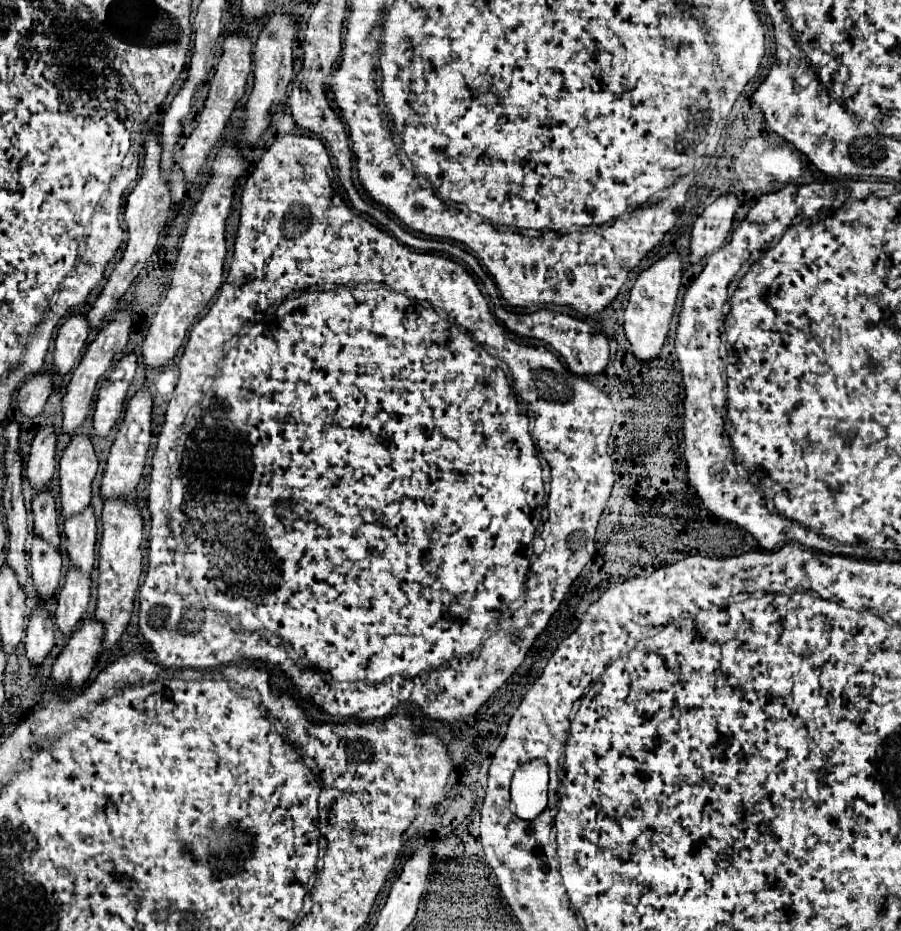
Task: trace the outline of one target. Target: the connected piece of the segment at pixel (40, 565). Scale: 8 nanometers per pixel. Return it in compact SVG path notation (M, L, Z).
M34 537L30 549L30 567L32 567L32 581L38 591L40 603L46 603L56 595L60 583L60 573L62 573L60 551L48 545L46 541Z

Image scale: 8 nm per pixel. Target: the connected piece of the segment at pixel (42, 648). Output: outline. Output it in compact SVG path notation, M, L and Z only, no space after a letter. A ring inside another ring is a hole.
M38 605L30 617L26 629L26 659L32 667L40 667L42 661L48 657L50 649L54 647L54 623L44 605Z

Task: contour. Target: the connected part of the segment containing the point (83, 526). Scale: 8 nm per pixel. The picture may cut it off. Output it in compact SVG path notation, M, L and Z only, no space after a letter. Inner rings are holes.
M88 507L80 515L70 517L64 523L66 551L72 567L90 575L94 567L94 545L96 545L96 517L94 509Z

